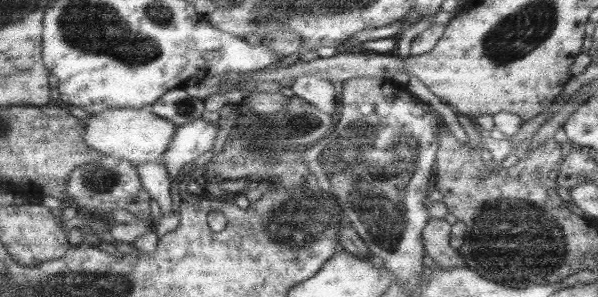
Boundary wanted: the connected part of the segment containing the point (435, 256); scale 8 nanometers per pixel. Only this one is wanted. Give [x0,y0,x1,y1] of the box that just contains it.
[421,218,465,268]

